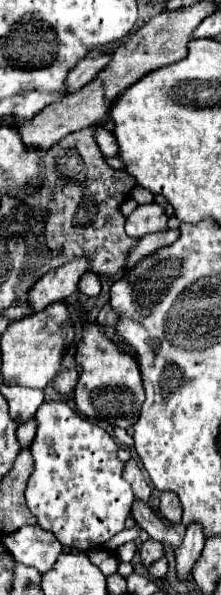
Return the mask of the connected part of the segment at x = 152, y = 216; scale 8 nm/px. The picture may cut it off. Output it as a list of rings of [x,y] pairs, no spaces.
[[[148,203],[138,205],[128,217],[126,217],[126,233],[130,237],[144,237],[148,233],[156,233],[160,229],[168,227],[168,215],[162,205]]]

